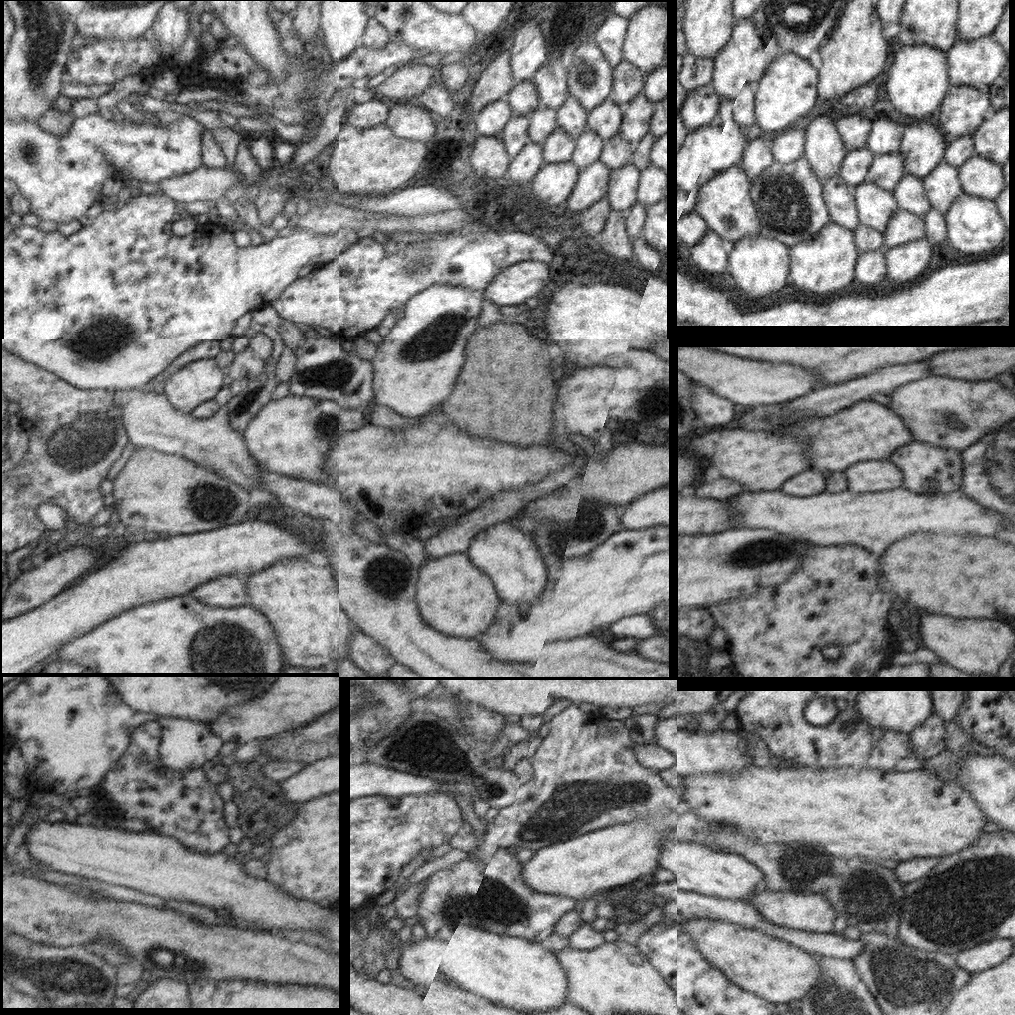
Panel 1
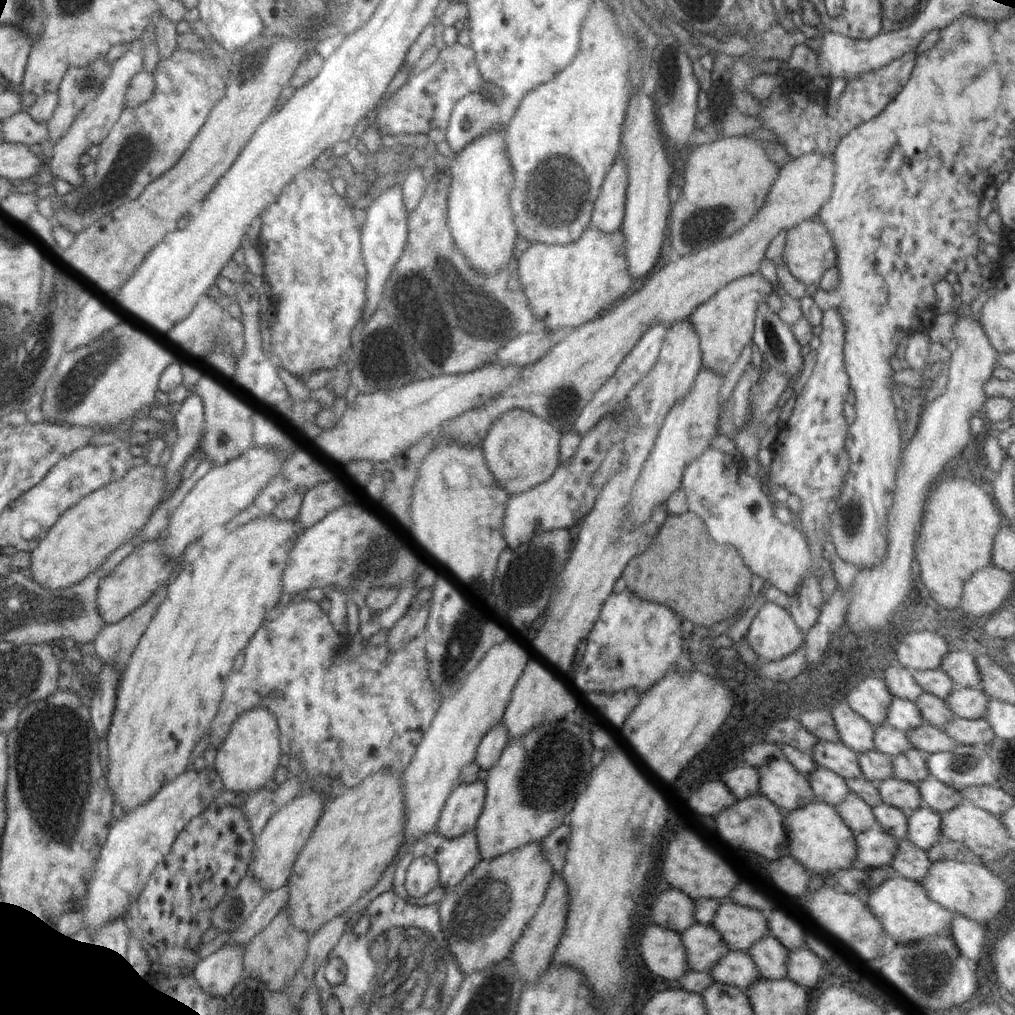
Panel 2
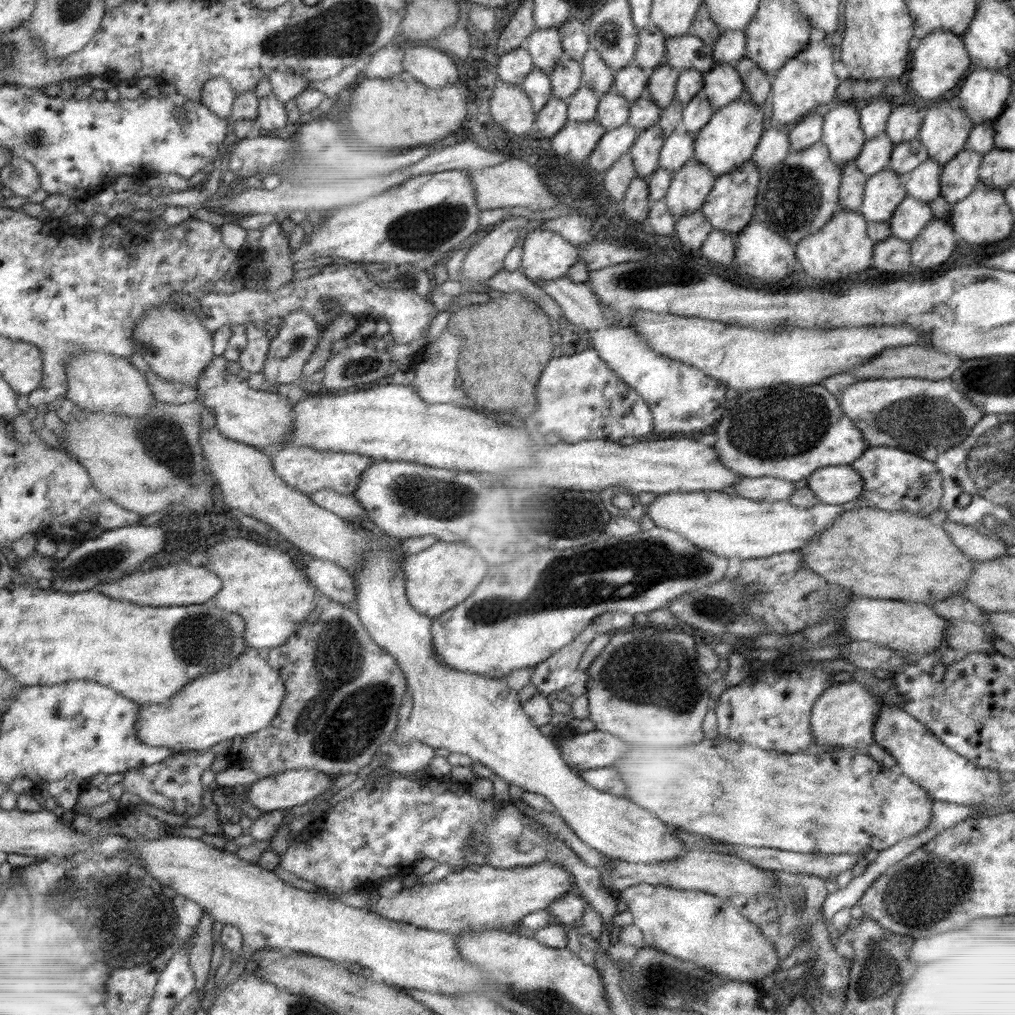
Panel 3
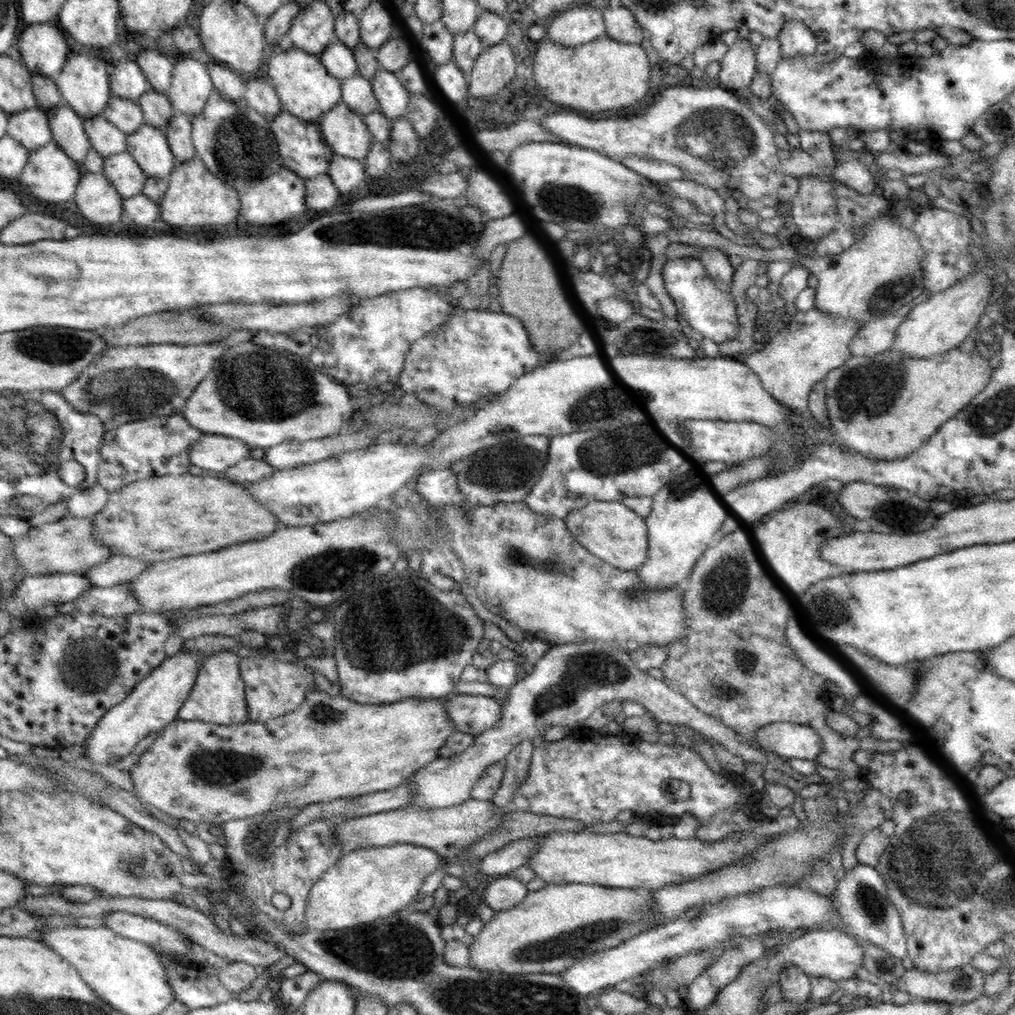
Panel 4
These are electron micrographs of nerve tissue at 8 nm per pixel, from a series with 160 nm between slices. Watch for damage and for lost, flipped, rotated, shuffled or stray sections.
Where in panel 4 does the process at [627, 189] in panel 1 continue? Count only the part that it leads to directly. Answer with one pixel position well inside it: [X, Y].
[392, 96]

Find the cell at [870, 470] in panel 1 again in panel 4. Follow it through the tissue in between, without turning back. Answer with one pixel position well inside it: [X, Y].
[219, 454]

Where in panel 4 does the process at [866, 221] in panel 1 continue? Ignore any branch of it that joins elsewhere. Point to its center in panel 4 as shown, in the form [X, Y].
[149, 148]

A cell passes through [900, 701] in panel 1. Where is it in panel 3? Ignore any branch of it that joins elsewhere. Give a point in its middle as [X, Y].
[843, 716]

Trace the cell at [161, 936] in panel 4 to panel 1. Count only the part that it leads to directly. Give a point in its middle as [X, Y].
[977, 959]

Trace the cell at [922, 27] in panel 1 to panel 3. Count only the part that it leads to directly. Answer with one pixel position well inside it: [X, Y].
[942, 1]

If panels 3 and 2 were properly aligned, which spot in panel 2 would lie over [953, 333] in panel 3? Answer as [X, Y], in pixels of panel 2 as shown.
[569, 956]

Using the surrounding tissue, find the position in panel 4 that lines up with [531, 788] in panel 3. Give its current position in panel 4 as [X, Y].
[517, 745]

